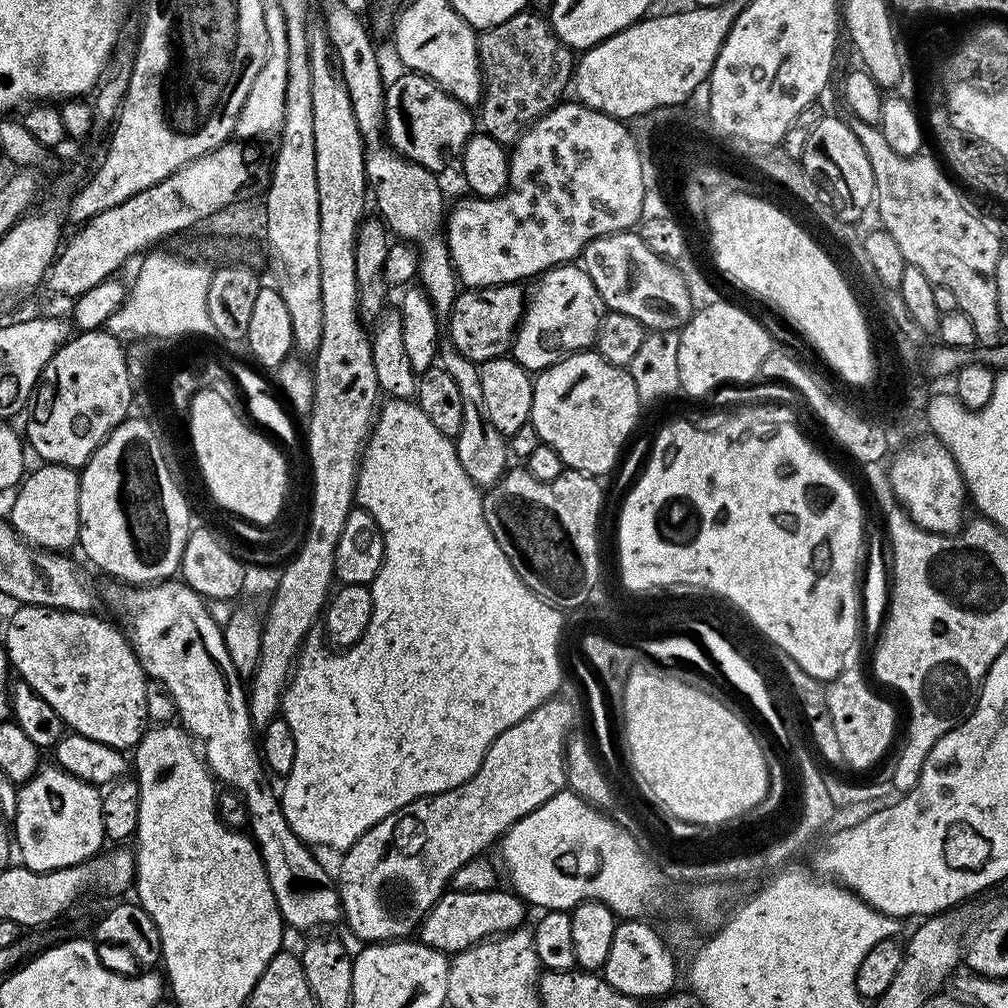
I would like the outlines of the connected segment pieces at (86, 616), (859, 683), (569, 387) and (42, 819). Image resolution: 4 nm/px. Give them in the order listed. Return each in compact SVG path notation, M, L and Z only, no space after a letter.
M29 604L17 607L15 610L17 612L9 618L8 629L5 630L4 640L2 640L2 646L8 652L9 665L14 669L15 675L19 679L25 680L42 699L50 702L50 706L54 706L56 713L64 719L65 725L71 731L82 734L86 738L94 738L94 742L102 742L111 748L121 750L135 749L146 731L146 721L148 720L148 715L146 714L146 686L148 685L148 680L145 677L143 666L138 662L136 651L128 643L128 638L123 631L115 623L112 623L113 625L107 624L106 621L99 620L99 615L87 612L63 612L57 608L43 608L42 606L30 606Z
M855 670L827 681L826 692L832 703L828 714L833 720L834 733L838 734L843 763L852 768L868 768L878 763L887 754L896 736L895 710L878 693L872 692L863 674Z
M596 350L574 352L539 373L532 381L532 389L534 402L530 422L534 430L538 430L540 443L548 444L554 450L558 450L558 458L562 458L565 469L604 478L604 475L615 466L628 435L635 430L636 419L639 418L642 409L638 390L635 389L634 378L629 369L611 365Z
M58 766L51 767L41 767L36 775L19 785L14 844L20 847L19 863L31 872L53 872L82 864L91 860L106 844L102 830L101 789L82 782L82 778L74 778L74 774Z

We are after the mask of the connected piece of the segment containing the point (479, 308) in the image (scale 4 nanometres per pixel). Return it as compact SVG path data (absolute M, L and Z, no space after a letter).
M523 283L495 284L489 288L469 288L456 293L456 301L446 318L446 340L470 362L485 364L490 358L507 356L516 330L524 319L526 288Z

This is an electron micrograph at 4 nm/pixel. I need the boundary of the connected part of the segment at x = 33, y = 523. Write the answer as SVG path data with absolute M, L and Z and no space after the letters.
M41 463L27 473L12 500L12 529L34 548L67 553L80 538L80 472L70 466Z

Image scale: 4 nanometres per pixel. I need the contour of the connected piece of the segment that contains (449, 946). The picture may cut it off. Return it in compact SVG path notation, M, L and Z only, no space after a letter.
M500 891L445 892L420 921L419 943L445 954L455 954L479 944L481 940L490 940L493 936L503 936L506 932L517 931L523 925L520 923L524 920L526 905L515 892Z

